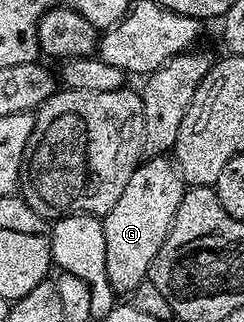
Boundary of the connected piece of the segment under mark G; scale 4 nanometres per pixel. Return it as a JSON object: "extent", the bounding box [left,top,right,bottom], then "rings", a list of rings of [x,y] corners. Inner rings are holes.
{"extent":[102,156,184,295],"rings":[[[151,156],[139,163],[133,176],[129,176],[129,184],[125,184],[125,192],[121,192],[117,204],[102,215],[107,280],[118,295],[130,295],[146,281],[152,261],[165,236],[169,236],[169,228],[175,225],[184,189],[183,177],[175,169],[174,161],[167,156]]]}

